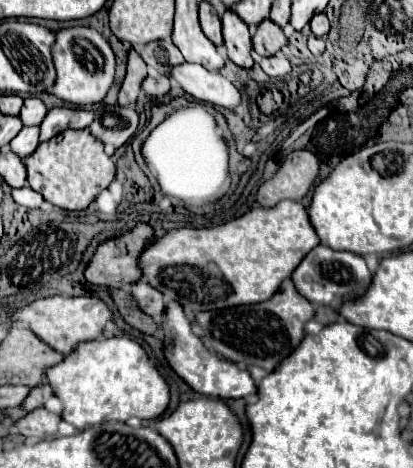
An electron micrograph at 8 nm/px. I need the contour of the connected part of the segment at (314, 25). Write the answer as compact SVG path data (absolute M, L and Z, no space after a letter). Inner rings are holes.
M318 13L316 17L312 17L312 21L310 21L310 29L312 29L312 33L314 33L316 37L326 35L328 29L330 29L330 23L328 23L326 15L324 15L324 13Z

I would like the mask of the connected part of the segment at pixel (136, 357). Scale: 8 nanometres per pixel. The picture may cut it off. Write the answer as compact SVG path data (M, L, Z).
M126 337L92 339L92 341L76 345L76 349L72 349L72 353L64 355L64 359L58 365L46 369L44 379L54 389L54 395L60 399L60 403L64 405L62 419L66 423L74 425L76 429L92 427L92 425L106 423L106 421L126 421L128 417L154 419L164 413L164 409L168 407L168 401L170 401L170 389L168 389L166 381L162 379L162 375L158 373L158 369L152 367L144 349L136 341L126 339Z

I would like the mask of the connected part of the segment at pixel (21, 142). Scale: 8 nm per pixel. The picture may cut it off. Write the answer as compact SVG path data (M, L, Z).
M22 127L22 131L10 141L10 149L20 155L26 157L28 153L34 153L38 147L38 135L40 135L40 127Z

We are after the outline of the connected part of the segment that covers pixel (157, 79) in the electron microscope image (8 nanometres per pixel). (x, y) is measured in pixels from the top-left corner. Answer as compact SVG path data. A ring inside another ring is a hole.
M148 75L142 81L142 89L150 97L162 97L162 95L166 95L170 91L170 83L168 83L168 77L164 77L164 75Z

